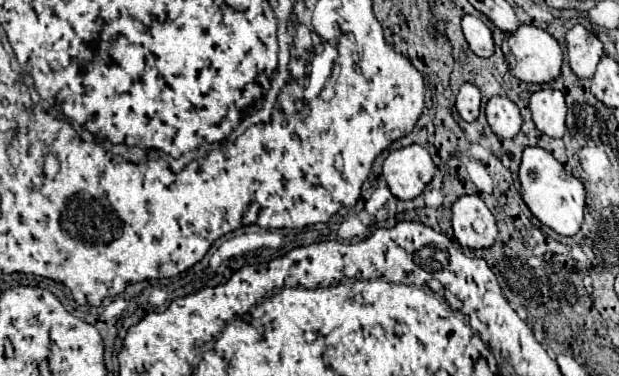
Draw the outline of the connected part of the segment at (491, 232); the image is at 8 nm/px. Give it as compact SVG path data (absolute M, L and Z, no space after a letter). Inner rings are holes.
M462 195L452 205L452 227L458 243L470 249L490 247L498 235L494 215L478 195Z

